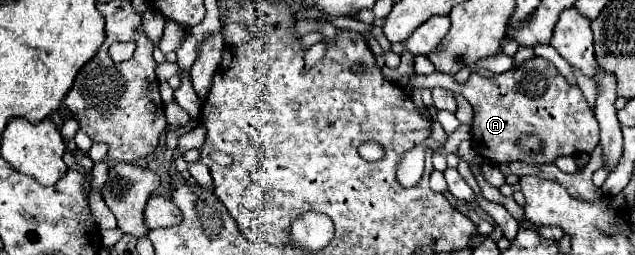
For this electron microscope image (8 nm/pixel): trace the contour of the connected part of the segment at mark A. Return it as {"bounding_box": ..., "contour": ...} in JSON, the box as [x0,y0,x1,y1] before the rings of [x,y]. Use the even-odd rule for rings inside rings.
{"bounding_box":[410,57,598,163],"contour":[[[532,57],[520,67],[514,67],[502,75],[484,77],[472,73],[466,83],[458,83],[452,75],[436,71],[426,77],[412,75],[410,85],[414,89],[444,87],[468,99],[474,107],[472,147],[492,163],[554,163],[554,159],[560,155],[592,153],[598,145],[598,123],[594,113],[586,105],[582,91],[568,85],[556,71],[556,67],[542,57]],[[524,135],[538,137],[542,143],[540,149],[524,151],[518,143]]]}

